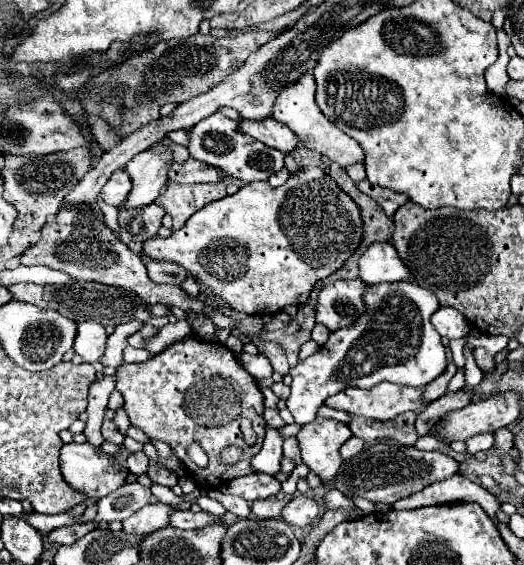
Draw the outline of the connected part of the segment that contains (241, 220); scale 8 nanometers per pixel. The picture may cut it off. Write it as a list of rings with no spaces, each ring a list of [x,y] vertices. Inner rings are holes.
[[[307,166],[307,168],[301,168],[299,172],[291,174],[291,178],[279,186],[279,188],[271,188],[269,182],[251,182],[243,188],[239,188],[233,196],[225,196],[221,200],[215,200],[211,204],[207,204],[203,210],[195,212],[187,224],[181,228],[181,230],[175,230],[169,238],[151,238],[143,244],[143,256],[145,258],[153,258],[153,260],[171,260],[171,262],[177,262],[181,264],[191,276],[195,276],[199,282],[207,284],[215,294],[219,294],[233,310],[237,312],[243,312],[243,314],[277,314],[281,312],[285,306],[305,306],[307,300],[309,300],[309,294],[313,290],[313,286],[335,274],[351,256],[353,252],[361,246],[363,242],[363,220],[361,220],[361,212],[359,212],[359,206],[351,200],[349,194],[345,194],[337,184],[335,180],[319,166]]]

